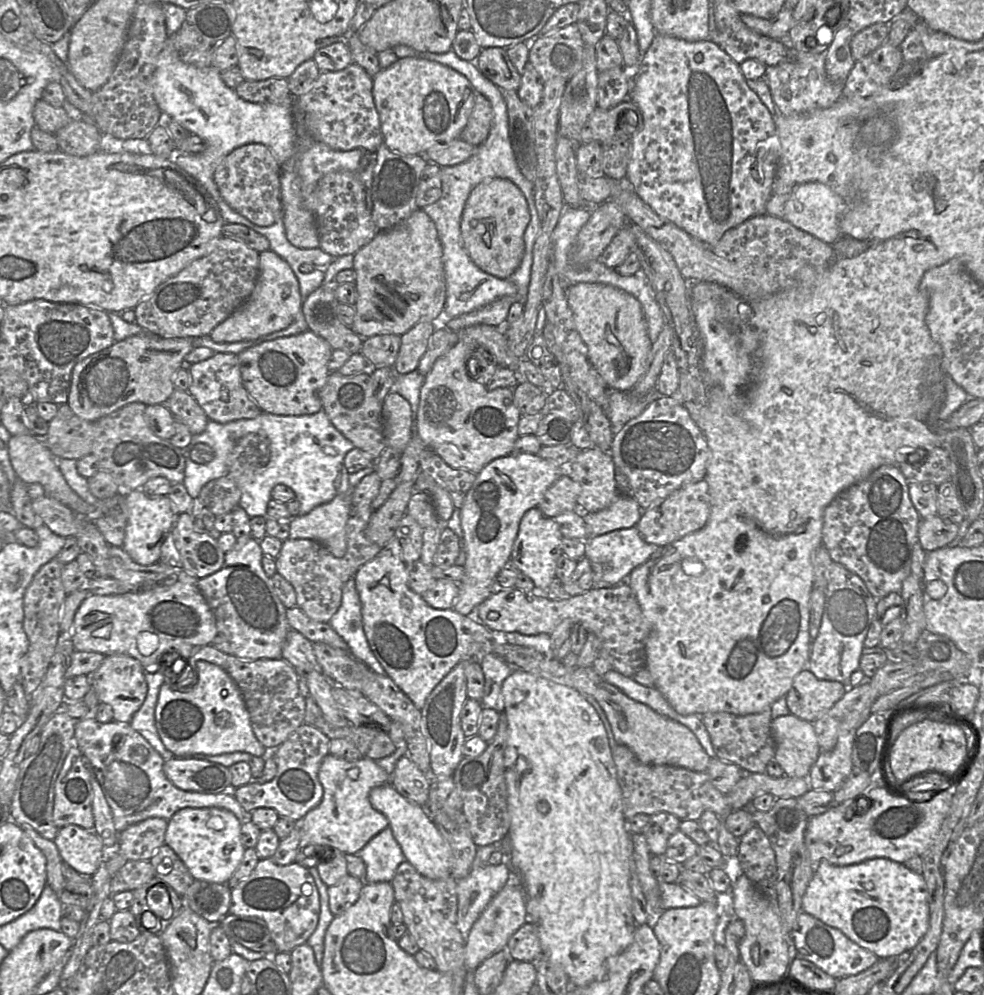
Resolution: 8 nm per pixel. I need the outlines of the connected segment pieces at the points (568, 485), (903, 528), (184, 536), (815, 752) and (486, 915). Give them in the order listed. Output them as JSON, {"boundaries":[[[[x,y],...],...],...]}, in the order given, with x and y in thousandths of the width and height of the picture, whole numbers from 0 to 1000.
{"boundaries":[[[[574,472],[555,492],[547,512],[556,520],[563,521],[573,515],[584,514],[590,520],[596,516],[587,508],[587,487]]],[[[897,467],[882,479],[854,494],[838,511],[835,530],[835,547],[846,564],[871,577],[886,599],[893,603],[905,595],[915,596],[917,586],[926,577],[928,550],[933,546],[935,519],[929,511],[923,483],[911,467]]],[[[192,515],[180,518],[175,531],[185,564],[185,572],[201,582],[208,581],[228,567],[229,555],[212,535],[203,535]]],[[[802,718],[786,723],[784,733],[788,745],[788,763],[798,779],[821,782],[833,758],[826,726]]],[[[517,886],[494,911],[481,929],[473,951],[473,970],[482,976],[494,963],[515,952],[519,941],[537,926],[534,899],[524,886]]]]}

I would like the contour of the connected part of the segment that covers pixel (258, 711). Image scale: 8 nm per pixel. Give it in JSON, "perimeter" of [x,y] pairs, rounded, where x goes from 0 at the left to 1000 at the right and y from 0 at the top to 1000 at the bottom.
{"perimeter":[[[209,648],[190,662],[199,678],[200,665],[207,663],[229,673],[240,685],[248,702],[257,737],[261,744],[272,754],[279,754],[292,741],[309,727],[310,702],[303,691],[303,676],[298,669],[287,661],[249,663]]]}

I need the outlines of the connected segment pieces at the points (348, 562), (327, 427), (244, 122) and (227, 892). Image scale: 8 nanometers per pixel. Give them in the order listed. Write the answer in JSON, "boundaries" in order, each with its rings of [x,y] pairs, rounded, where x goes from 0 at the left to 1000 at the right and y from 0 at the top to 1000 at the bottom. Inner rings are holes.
{"boundaries":[[[[368,504],[358,509],[352,526],[353,552],[347,561],[338,559],[329,548],[316,542],[292,541],[288,544],[285,556],[279,562],[280,575],[298,589],[301,609],[314,621],[333,626],[347,607],[351,586],[356,581],[360,581],[363,573],[378,563],[388,552],[371,538],[379,515],[377,504]]],[[[327,411],[316,417],[290,418],[266,414],[258,421],[244,421],[232,425],[212,423],[204,436],[195,437],[193,446],[185,451],[188,459],[186,486],[191,496],[198,502],[212,483],[228,479],[232,475],[231,461],[240,442],[253,435],[269,437],[274,444],[274,461],[269,469],[261,472],[254,485],[245,490],[243,509],[254,521],[271,520],[271,509],[276,491],[288,486],[295,489],[304,504],[302,518],[311,518],[320,510],[336,504],[345,496],[357,493],[355,475],[351,469],[351,457],[361,448],[336,425]],[[200,445],[207,445],[218,453],[217,461],[209,466],[201,466],[194,461],[194,452]]],[[[176,36],[170,38],[161,55],[155,76],[155,92],[161,108],[168,119],[177,120],[192,135],[202,137],[208,144],[208,150],[199,155],[178,154],[174,160],[183,169],[202,182],[222,206],[224,217],[231,225],[246,225],[270,238],[274,250],[289,260],[299,274],[306,265],[319,266],[319,270],[330,273],[340,258],[323,249],[308,250],[298,247],[291,238],[287,218],[272,228],[262,227],[238,212],[225,198],[217,182],[217,173],[227,160],[238,150],[250,145],[264,144],[272,148],[282,163],[287,166],[301,154],[301,134],[297,117],[298,96],[294,95],[286,104],[256,104],[244,98],[238,89],[233,88],[220,67],[202,68],[182,59],[176,43]]],[[[198,883],[185,902],[185,906],[187,912],[192,912],[214,929],[221,929],[234,919],[235,892],[232,888]]]]}

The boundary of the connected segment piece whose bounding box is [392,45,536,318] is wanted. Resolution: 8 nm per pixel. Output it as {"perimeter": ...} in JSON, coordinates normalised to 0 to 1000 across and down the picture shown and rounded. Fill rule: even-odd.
{"perimeter":[[[412,45],[398,48],[404,58],[421,57],[434,59],[450,64],[472,75],[482,87],[483,91],[492,95],[498,103],[501,119],[497,135],[493,142],[483,148],[483,153],[474,162],[460,166],[449,167],[448,183],[449,196],[440,205],[431,207],[428,192],[423,195],[423,206],[429,210],[441,223],[445,239],[449,247],[449,261],[453,282],[453,304],[451,320],[462,320],[485,312],[511,297],[525,296],[525,289],[518,280],[508,280],[490,272],[478,260],[470,246],[467,222],[474,201],[480,190],[490,182],[498,179],[512,179],[520,182],[533,195],[537,206],[545,209],[543,200],[543,185],[529,174],[519,148],[516,134],[515,108],[510,90],[496,80],[486,69],[483,62],[466,58],[458,49],[453,53],[427,52]]]}

